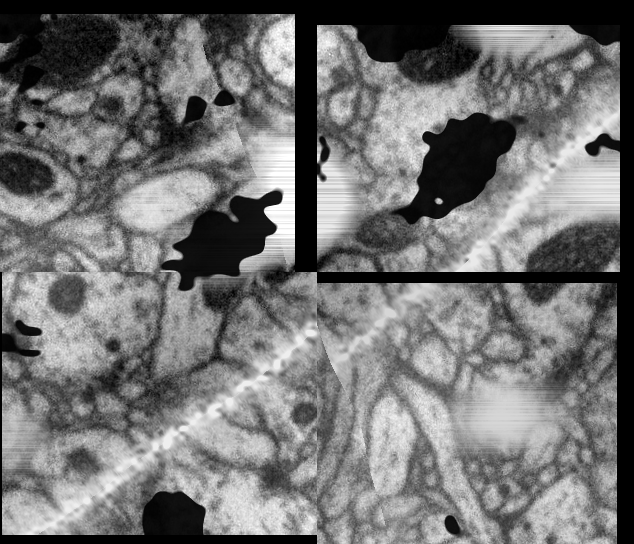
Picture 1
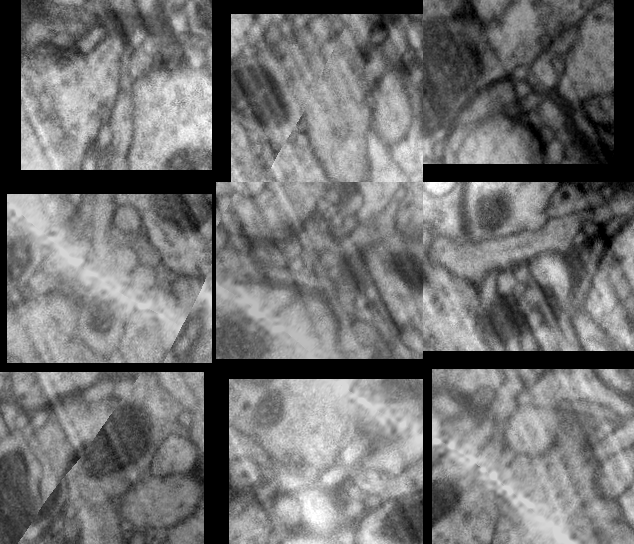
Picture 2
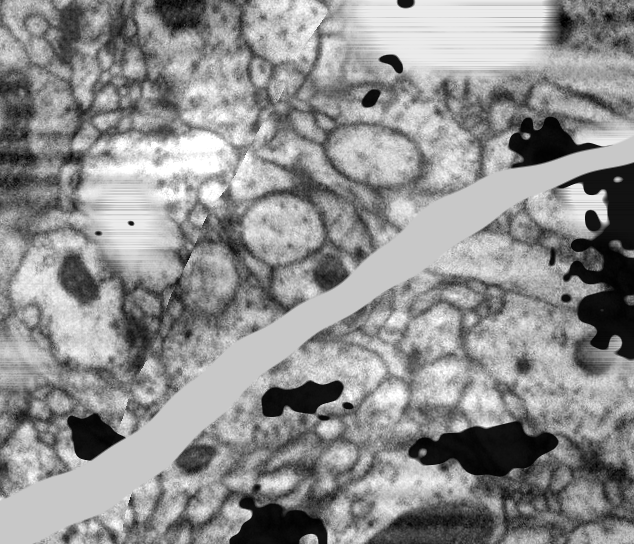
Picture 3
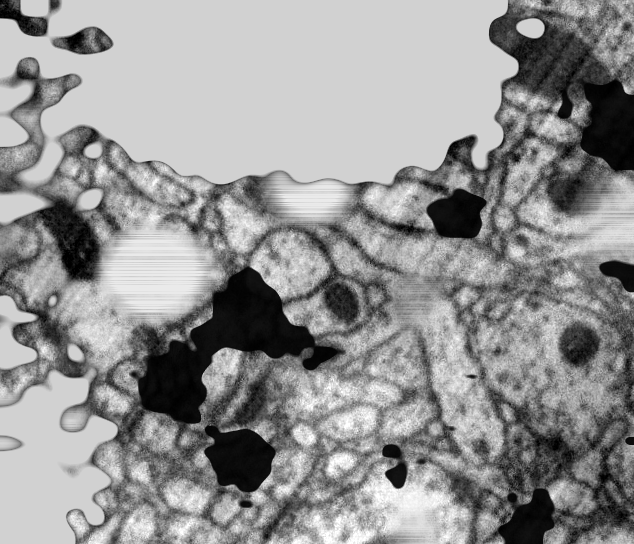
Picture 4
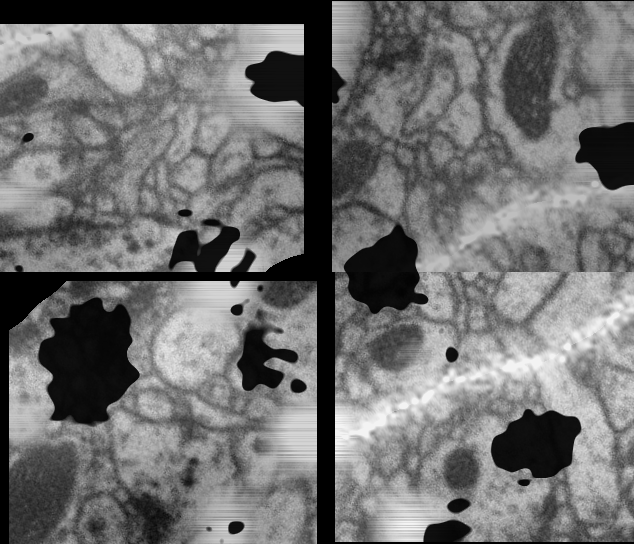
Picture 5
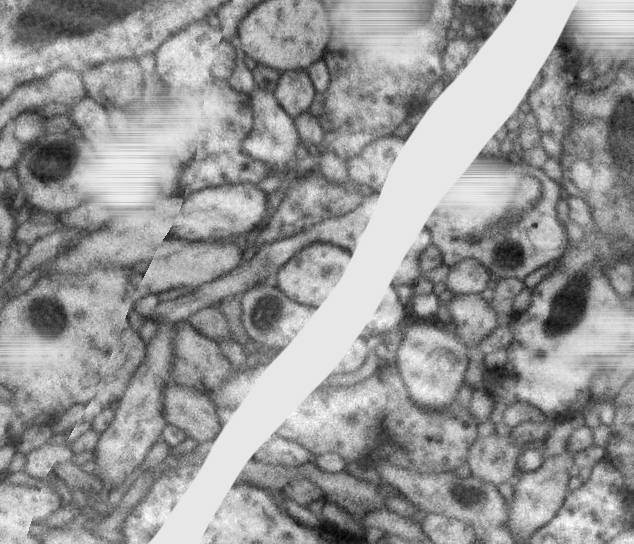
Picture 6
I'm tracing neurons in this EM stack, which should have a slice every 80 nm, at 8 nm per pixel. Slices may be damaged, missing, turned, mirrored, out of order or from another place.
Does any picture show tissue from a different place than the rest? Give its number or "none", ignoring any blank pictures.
2

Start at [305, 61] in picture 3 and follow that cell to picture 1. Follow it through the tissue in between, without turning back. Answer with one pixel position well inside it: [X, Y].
[341, 105]

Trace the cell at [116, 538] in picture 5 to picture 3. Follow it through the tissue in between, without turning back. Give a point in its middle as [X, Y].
[484, 85]

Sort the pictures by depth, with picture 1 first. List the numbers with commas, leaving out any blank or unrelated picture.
1, 5, 4, 6, 3

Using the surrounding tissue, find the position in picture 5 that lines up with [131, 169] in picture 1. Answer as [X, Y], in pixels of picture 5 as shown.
[474, 286]

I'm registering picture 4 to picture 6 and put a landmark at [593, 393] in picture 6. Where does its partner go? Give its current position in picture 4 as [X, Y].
[60, 352]

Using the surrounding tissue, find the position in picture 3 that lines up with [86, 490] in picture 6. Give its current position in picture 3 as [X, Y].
[532, 481]

